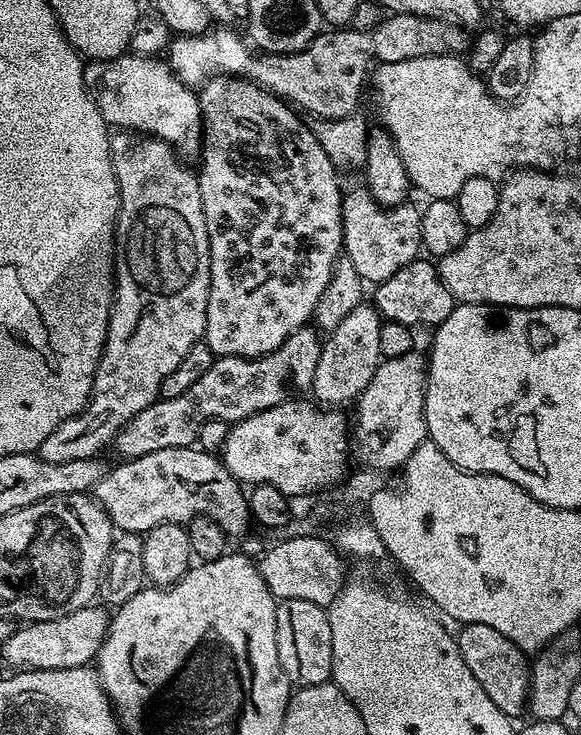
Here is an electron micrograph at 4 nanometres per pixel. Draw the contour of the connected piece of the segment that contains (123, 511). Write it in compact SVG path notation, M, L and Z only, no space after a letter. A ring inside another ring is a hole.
M199 447L175 448L174 450L154 450L150 454L142 454L133 460L125 460L111 467L94 489L94 498L104 507L112 520L113 529L120 532L143 534L154 526L163 524L187 525L195 516L214 518L218 526L227 532L229 537L240 538L249 531L250 513L248 497L240 481L234 479L213 453L205 452Z

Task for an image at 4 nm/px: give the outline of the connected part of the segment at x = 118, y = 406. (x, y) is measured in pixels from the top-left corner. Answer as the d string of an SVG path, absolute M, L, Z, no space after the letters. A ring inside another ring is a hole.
M120 130L109 139L110 158L114 166L116 181L120 187L120 215L116 218L116 267L114 269L114 299L112 302L112 314L108 319L108 334L104 343L104 353L100 356L100 365L96 368L96 377L92 383L92 397L88 404L77 416L71 416L66 422L62 422L42 442L38 455L46 462L64 463L75 459L90 459L99 457L104 447L111 445L119 434L136 414L142 414L146 406L150 406L160 399L160 387L166 378L166 374L174 374L178 362L190 354L194 345L201 343L204 327L206 326L206 306L210 294L210 250L208 249L208 231L206 230L206 218L202 214L202 194L200 193L200 181L197 173L187 168L185 161L178 155L176 149L171 148L165 140L156 136L146 136L131 130Z

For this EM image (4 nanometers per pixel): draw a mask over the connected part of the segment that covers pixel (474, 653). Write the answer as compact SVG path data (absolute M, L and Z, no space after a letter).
M465 624L459 631L455 633L455 638L462 662L466 662L470 674L478 678L478 686L486 690L490 702L494 702L494 706L498 706L498 710L507 716L519 718L525 715L530 675L530 660L526 653L514 646L506 634L498 634L498 630L490 630L490 626L485 624Z

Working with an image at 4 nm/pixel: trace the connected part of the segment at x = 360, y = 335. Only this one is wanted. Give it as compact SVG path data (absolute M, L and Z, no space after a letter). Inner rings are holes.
M362 302L342 318L340 325L330 333L327 333L320 349L318 370L314 370L311 395L324 406L351 405L359 397L362 390L374 378L377 366L381 362L380 347L378 346L378 334L382 317L376 309L375 303Z

